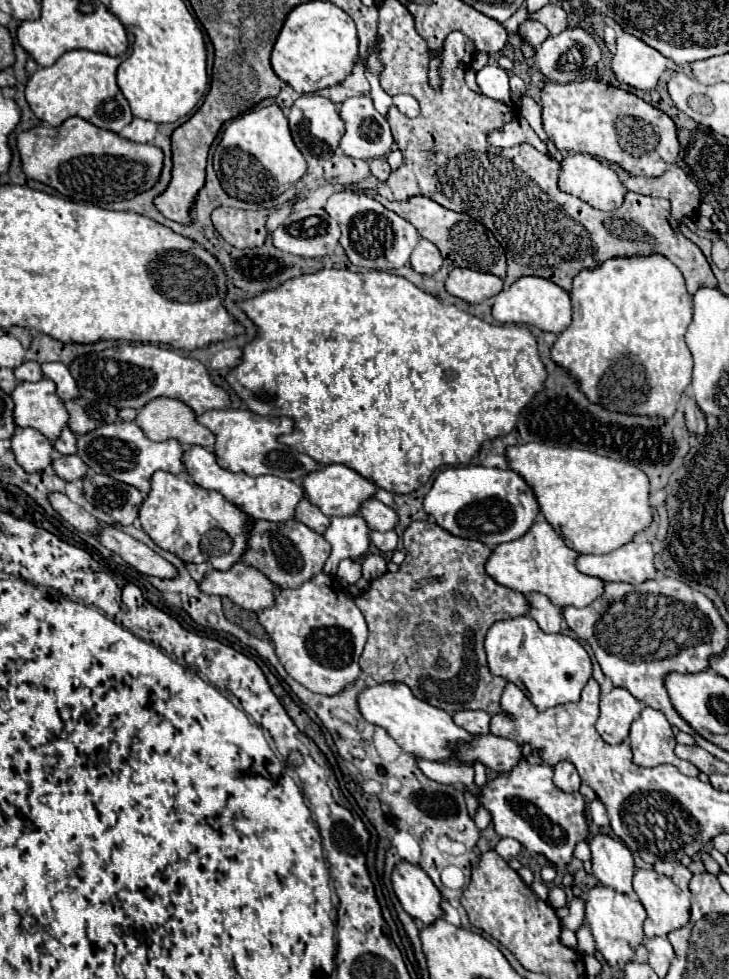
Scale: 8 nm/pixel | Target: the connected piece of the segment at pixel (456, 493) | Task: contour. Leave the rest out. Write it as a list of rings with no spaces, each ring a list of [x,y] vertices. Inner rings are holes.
[[[481,464],[449,466],[441,470],[423,500],[423,508],[447,532],[469,540],[481,540],[491,548],[521,538],[539,516],[539,502],[523,476],[511,468],[501,470]]]

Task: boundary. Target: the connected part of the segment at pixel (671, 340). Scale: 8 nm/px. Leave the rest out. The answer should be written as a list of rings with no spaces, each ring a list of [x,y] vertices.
[[[663,254],[609,258],[591,270],[581,270],[573,278],[571,300],[573,322],[557,336],[551,358],[577,378],[591,402],[613,412],[671,418],[681,394],[691,382],[693,366],[685,342],[685,332],[691,324],[691,294],[687,294],[681,270],[671,260],[663,258]]]

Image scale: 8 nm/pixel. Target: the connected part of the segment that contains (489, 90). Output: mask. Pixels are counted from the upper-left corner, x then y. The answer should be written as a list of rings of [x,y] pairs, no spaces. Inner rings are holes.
[[[487,64],[477,72],[477,84],[483,92],[483,96],[499,100],[499,102],[511,102],[511,86],[509,86],[509,76],[507,72],[497,66],[497,64]]]

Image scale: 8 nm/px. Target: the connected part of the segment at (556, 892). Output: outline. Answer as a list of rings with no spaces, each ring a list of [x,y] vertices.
[[[557,886],[549,888],[549,904],[551,904],[555,910],[567,906],[567,896],[565,896],[563,888],[557,888]]]

